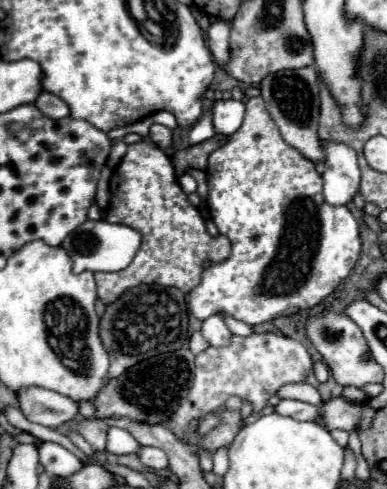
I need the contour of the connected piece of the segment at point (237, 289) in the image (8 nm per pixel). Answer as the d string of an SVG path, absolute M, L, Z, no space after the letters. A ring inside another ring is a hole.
M250 97L246 101L242 127L210 155L206 175L208 211L218 231L232 241L232 255L220 265L206 267L200 285L190 291L188 307L198 321L216 313L230 315L248 325L288 317L318 305L354 269L362 247L356 219L348 207L332 207L324 201L322 177L316 173L314 163L282 139L262 97Z

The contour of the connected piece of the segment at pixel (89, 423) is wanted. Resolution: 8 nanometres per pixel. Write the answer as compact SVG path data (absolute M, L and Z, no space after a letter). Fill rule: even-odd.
M80 419L74 427L90 445L96 453L106 449L106 431L110 429L110 425L106 421L98 421L98 419Z

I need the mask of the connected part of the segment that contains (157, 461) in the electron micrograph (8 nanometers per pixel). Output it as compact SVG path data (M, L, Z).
M140 447L140 461L148 467L148 469L154 469L154 471L162 471L168 467L168 457L162 449L156 449L156 447Z

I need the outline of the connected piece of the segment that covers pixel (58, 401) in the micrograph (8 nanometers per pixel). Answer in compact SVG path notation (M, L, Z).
M30 387L18 395L20 409L24 417L32 423L40 423L44 427L60 427L80 415L78 403L40 387Z

